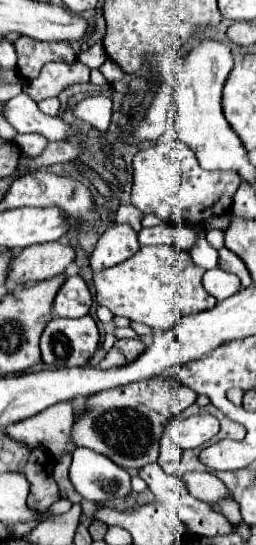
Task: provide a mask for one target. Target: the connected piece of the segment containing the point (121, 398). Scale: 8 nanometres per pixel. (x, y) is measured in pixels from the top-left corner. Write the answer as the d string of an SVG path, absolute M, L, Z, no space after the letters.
M175 375L163 379L147 379L147 383L131 383L127 387L91 395L83 403L87 411L83 415L75 415L71 441L77 447L87 447L109 457L113 463L127 471L137 471L139 467L157 461L159 439L165 425L185 407L195 403L195 399L197 395L183 387Z

